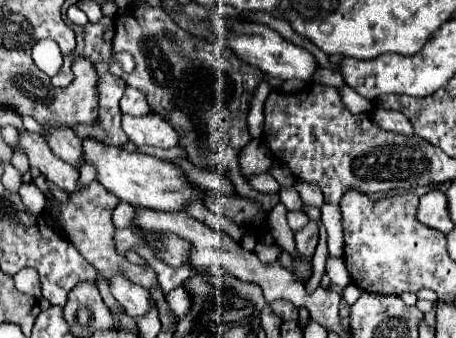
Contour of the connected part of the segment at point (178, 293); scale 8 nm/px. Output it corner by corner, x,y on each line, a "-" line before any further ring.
185,285
173,289
169,295
167,295
167,303
171,307
171,311
177,315
177,317
185,317
193,305
193,297
189,293
189,289

